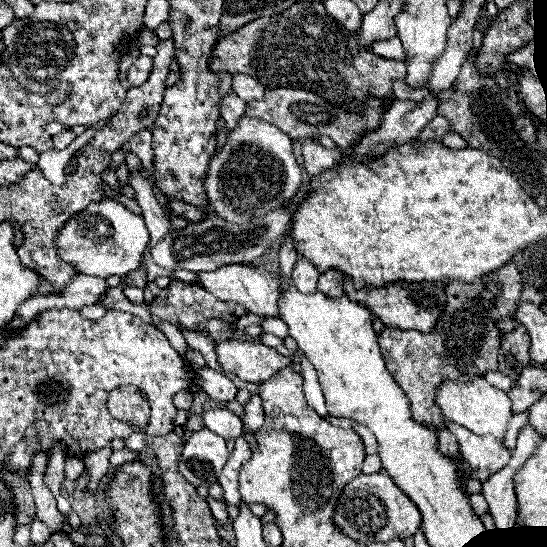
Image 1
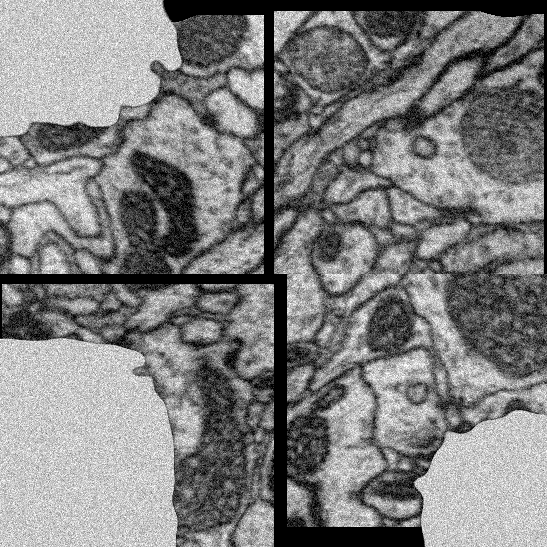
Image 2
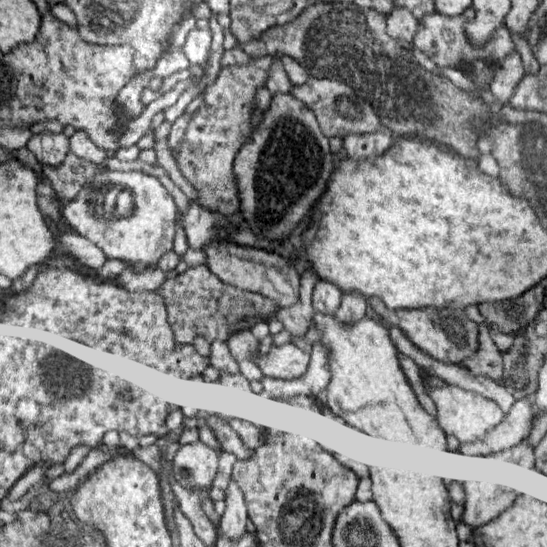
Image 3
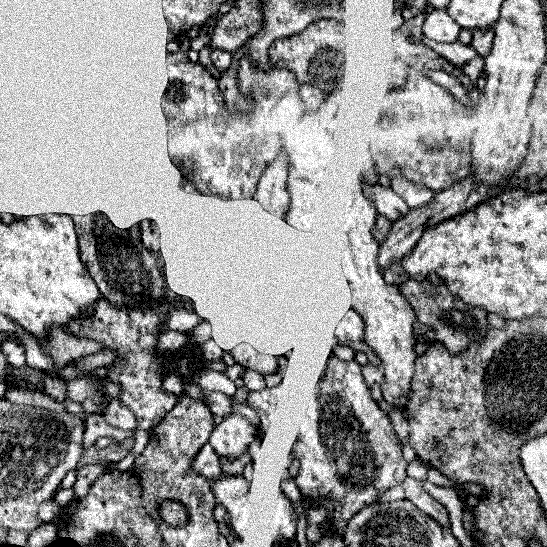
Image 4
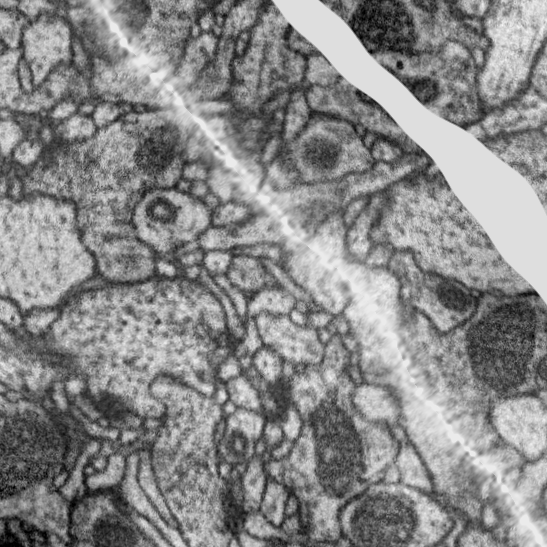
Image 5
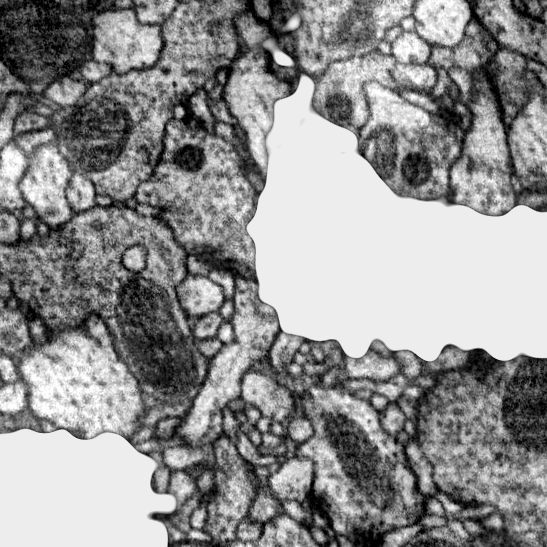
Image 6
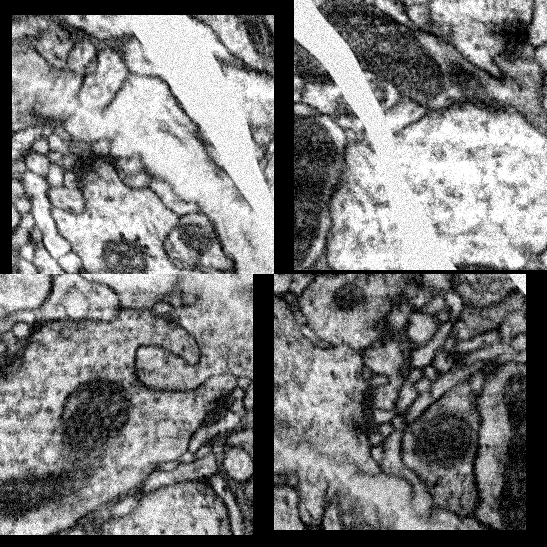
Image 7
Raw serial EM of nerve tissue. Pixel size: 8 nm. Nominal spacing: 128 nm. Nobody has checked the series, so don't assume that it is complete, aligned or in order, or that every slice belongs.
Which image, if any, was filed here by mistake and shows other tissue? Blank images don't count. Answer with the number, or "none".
2

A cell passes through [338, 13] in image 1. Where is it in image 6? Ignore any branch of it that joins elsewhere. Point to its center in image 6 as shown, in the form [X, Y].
[410, 49]

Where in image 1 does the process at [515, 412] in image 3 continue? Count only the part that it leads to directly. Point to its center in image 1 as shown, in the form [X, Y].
[534, 381]

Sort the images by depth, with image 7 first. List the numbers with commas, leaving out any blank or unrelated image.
7, 3, 1, 5, 4, 6

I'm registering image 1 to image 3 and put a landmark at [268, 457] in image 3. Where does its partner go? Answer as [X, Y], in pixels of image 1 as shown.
[271, 439]

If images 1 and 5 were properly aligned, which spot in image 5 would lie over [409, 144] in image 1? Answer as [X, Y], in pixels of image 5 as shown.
[495, 121]

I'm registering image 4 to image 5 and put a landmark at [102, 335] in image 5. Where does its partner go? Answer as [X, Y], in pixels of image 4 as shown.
[100, 344]

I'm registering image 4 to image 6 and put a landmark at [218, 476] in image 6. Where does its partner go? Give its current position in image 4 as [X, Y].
[170, 409]

